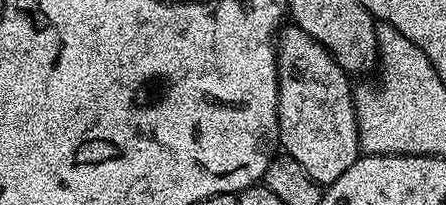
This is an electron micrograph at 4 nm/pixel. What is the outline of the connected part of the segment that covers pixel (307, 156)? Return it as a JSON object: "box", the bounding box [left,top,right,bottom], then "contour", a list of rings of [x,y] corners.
{"box":[276,23,360,187],"contour":[[[290,23],[277,34],[276,52],[278,55],[278,140],[285,156],[296,159],[304,171],[323,187],[330,185],[360,155],[358,147],[358,120],[354,110],[354,89],[350,85],[351,78],[342,69],[333,55],[323,47],[312,35],[308,35],[299,25]]]}

